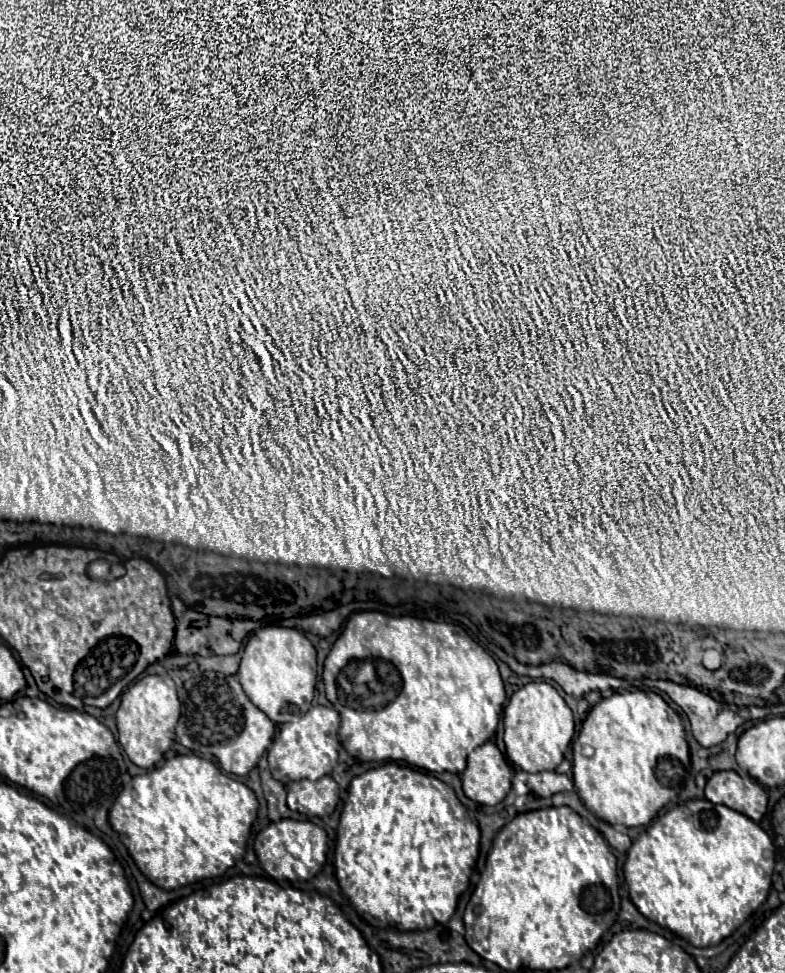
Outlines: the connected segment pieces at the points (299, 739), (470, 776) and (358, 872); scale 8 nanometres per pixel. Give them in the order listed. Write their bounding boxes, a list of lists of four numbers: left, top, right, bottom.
[[268,706,340,784],[460,742,512,806],[334,762,480,932]]

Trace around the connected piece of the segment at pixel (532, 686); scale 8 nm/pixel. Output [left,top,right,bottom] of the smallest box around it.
[504,682,574,772]

